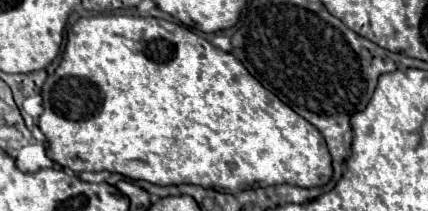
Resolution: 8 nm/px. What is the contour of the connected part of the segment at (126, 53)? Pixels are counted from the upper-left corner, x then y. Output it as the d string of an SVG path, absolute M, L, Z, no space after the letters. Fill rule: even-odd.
M90 16L80 18L68 32L68 44L62 54L62 62L56 68L52 76L48 76L44 88L44 112L38 118L38 126L44 132L46 140L50 142L48 156L58 162L62 168L70 168L74 172L118 172L132 180L146 180L152 184L168 186L168 184L198 184L202 188L214 188L218 192L242 192L252 186L274 186L274 184L292 184L302 188L312 186L324 186L332 176L332 158L326 146L324 136L318 132L316 126L312 126L308 120L304 120L300 114L296 114L290 106L286 106L280 98L276 98L270 90L266 90L246 68L244 64L232 56L230 52L224 52L216 46L212 46L206 38L198 36L196 32L188 30L182 24L168 22L162 18L140 18L140 16ZM130 160L138 160L138 166L124 166Z

